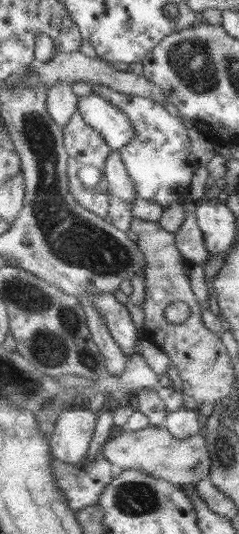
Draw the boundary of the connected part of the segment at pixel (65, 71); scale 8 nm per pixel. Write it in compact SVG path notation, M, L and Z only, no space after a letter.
M59 51L52 61L44 62L36 59L32 66L33 69L35 69L35 73L39 75L41 81L45 83L47 89L52 88L55 83L58 83L63 79L69 79L72 82L85 81L90 84L100 83L108 85L111 89L117 90L118 92L146 97L171 108L170 101L164 97L162 89L155 83L152 83L149 79L146 79L146 77L136 75L136 73L132 72L117 70L111 62L107 62L98 57L88 57L88 55L84 55L84 53L81 53L80 51L73 51L72 53Z

